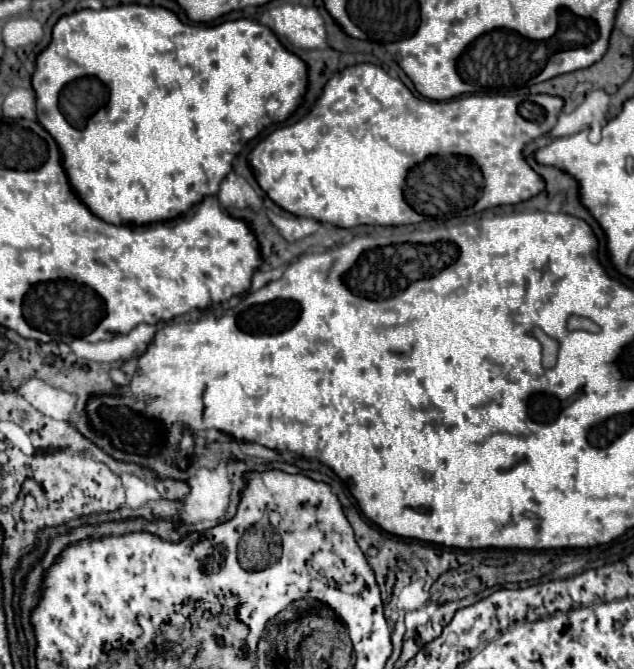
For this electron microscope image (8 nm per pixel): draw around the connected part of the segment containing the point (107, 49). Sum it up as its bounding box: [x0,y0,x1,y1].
[31,4,307,225]

